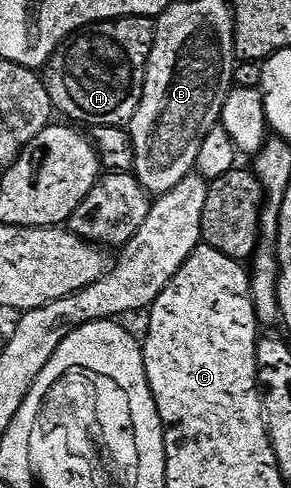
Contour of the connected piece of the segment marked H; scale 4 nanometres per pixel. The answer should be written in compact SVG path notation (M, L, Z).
M151 17L101 21L75 34L63 46L59 56L46 66L46 84L53 110L64 116L61 118L81 126L127 126L140 106L146 67L155 38L156 21Z

